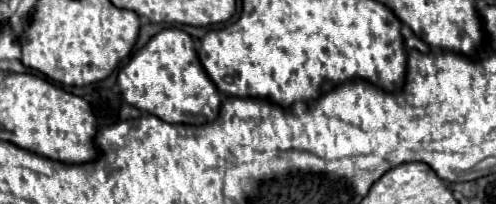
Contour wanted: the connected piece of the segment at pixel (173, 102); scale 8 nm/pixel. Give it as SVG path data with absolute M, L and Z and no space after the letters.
M165 28L155 34L119 70L117 82L121 86L123 98L129 104L149 114L155 114L165 122L205 124L215 120L219 114L219 90L203 70L195 52L193 38L179 28Z

